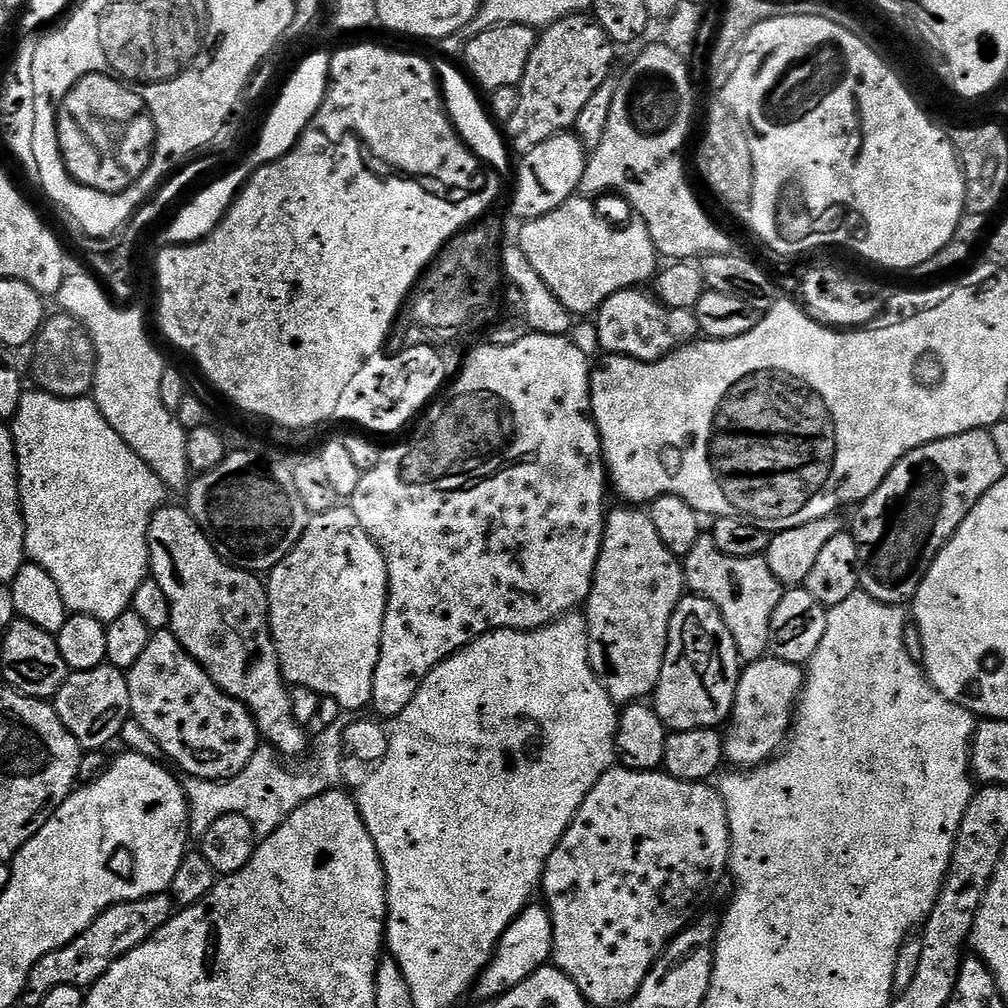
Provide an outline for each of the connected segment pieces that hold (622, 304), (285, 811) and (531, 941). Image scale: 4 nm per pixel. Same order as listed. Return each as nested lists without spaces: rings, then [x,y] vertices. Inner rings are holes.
[[[629,290],[614,294],[600,307],[599,312],[595,313],[594,321],[598,330],[600,347],[605,353],[613,356],[629,356],[635,360],[649,362],[668,356],[676,349],[693,343],[701,335],[700,324],[691,311],[683,308],[665,308],[655,295],[649,294],[647,296],[644,290]]]
[[[341,715],[336,722],[323,727],[316,740],[310,746],[308,763],[303,770],[284,768],[285,761],[279,752],[271,746],[256,749],[254,758],[238,775],[228,780],[203,780],[197,776],[185,775],[182,783],[188,799],[188,831],[193,837],[203,838],[206,830],[218,822],[218,818],[238,814],[252,824],[257,837],[263,838],[274,834],[294,810],[310,797],[333,791],[342,779],[342,760],[344,759],[343,736],[351,719]]]
[[[529,903],[528,907],[523,908],[506,934],[502,934],[491,962],[474,985],[475,995],[489,1002],[495,1001],[552,960],[552,916],[543,903],[536,903]]]

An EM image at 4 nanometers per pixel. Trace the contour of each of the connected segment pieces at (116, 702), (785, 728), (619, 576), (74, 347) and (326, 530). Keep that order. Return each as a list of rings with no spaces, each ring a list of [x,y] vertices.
[[[107,662],[100,664],[94,670],[69,671],[66,682],[62,682],[62,686],[56,691],[54,707],[62,726],[66,726],[66,730],[70,730],[70,734],[74,734],[81,749],[104,750],[100,748],[106,747],[112,739],[115,741],[119,737],[122,726],[126,726],[126,722],[132,715],[128,677],[121,669],[114,668]]]
[[[753,660],[741,671],[728,732],[724,736],[724,758],[736,770],[751,770],[768,763],[785,747],[794,723],[794,713],[804,690],[806,672],[785,660]]]
[[[620,506],[607,513],[604,525],[604,541],[598,558],[598,566],[592,579],[592,593],[586,601],[588,621],[588,649],[594,674],[600,677],[600,685],[610,694],[617,706],[644,702],[655,693],[662,662],[666,658],[668,631],[674,610],[686,595],[686,581],[681,561],[666,550],[666,542],[658,538],[654,522],[647,511],[636,506]]]
[[[57,311],[56,316],[49,315],[40,327],[34,341],[36,357],[32,360],[32,376],[37,380],[43,391],[61,396],[62,398],[87,397],[92,391],[92,383],[96,377],[96,347],[92,344],[92,338],[84,331],[79,320],[73,316],[67,316],[65,312]]]
[[[337,506],[328,512],[312,516],[302,538],[294,546],[294,550],[290,550],[290,554],[286,554],[286,558],[282,558],[282,562],[275,564],[267,573],[266,587],[268,590],[268,617],[272,623],[272,641],[276,644],[276,653],[280,659],[280,669],[284,671],[285,681],[297,688],[314,690],[321,697],[334,698],[349,713],[356,712],[359,708],[367,709],[372,702],[374,670],[378,666],[380,643],[382,642],[382,622],[388,609],[388,563],[384,561],[384,555],[376,541],[370,538],[370,534],[366,534],[366,530],[362,530],[362,522],[358,522],[351,507]]]

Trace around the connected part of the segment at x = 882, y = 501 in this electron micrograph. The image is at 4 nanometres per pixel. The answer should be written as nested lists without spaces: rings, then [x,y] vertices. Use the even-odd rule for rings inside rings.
[[[986,428],[966,430],[962,434],[954,434],[950,438],[935,440],[934,442],[923,444],[907,452],[890,470],[890,474],[886,474],[886,478],[878,486],[878,490],[874,490],[874,494],[870,494],[865,500],[860,501],[858,507],[855,509],[855,512],[857,512],[856,517],[852,520],[850,535],[856,539],[856,545],[860,548],[860,588],[883,604],[895,604],[897,606],[907,605],[909,601],[915,597],[918,586],[926,578],[926,574],[930,570],[934,558],[948,545],[949,538],[956,533],[958,526],[962,526],[962,522],[970,514],[970,510],[974,510],[976,503],[1005,475],[1006,466],[1002,462],[1002,457],[998,455],[997,448],[994,446],[994,438],[992,437],[991,431]]]

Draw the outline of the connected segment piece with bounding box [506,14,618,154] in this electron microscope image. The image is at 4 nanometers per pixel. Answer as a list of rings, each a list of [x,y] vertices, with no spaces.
[[[588,14],[567,16],[543,29],[530,54],[530,62],[526,62],[526,74],[518,85],[520,101],[517,102],[516,113],[508,124],[508,132],[506,128],[511,151],[517,154],[529,152],[551,136],[575,129],[576,119],[578,114],[582,114],[586,101],[594,95],[594,90],[598,90],[598,86],[602,86],[613,75],[612,59],[615,58],[616,52],[617,45],[612,43],[606,30],[602,30],[602,26]]]

